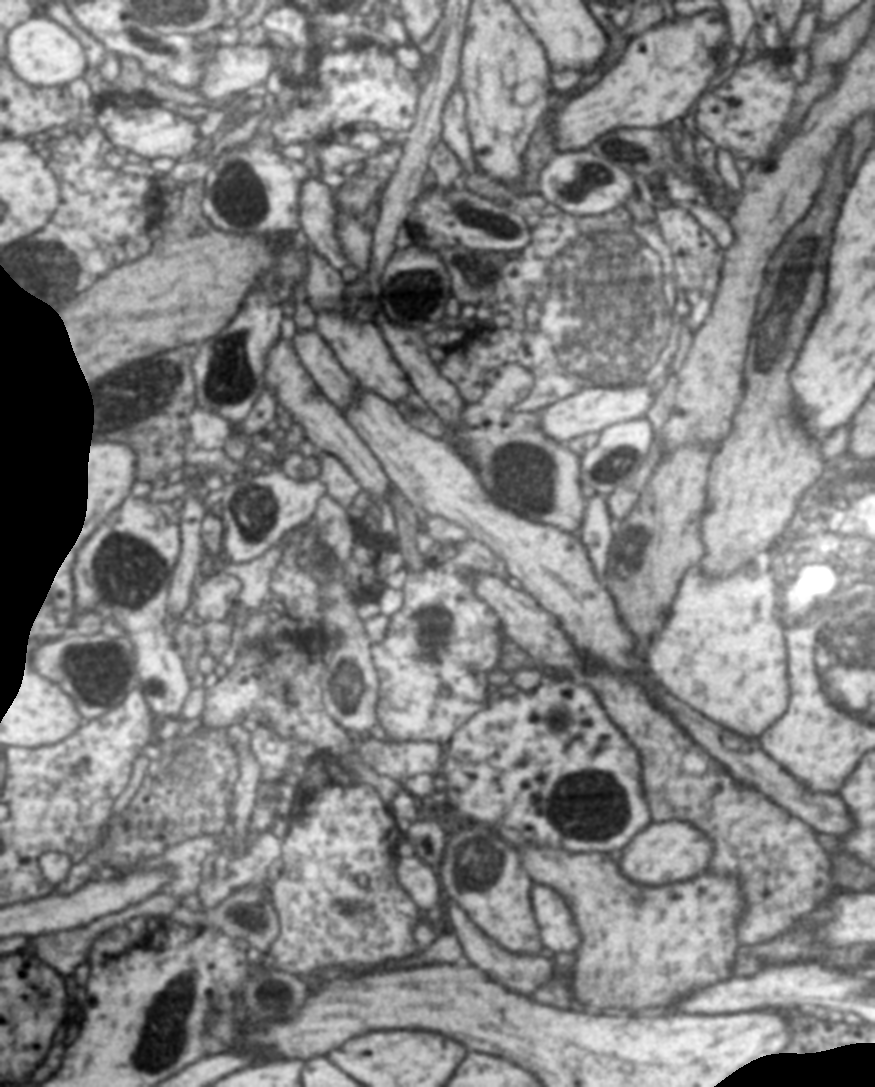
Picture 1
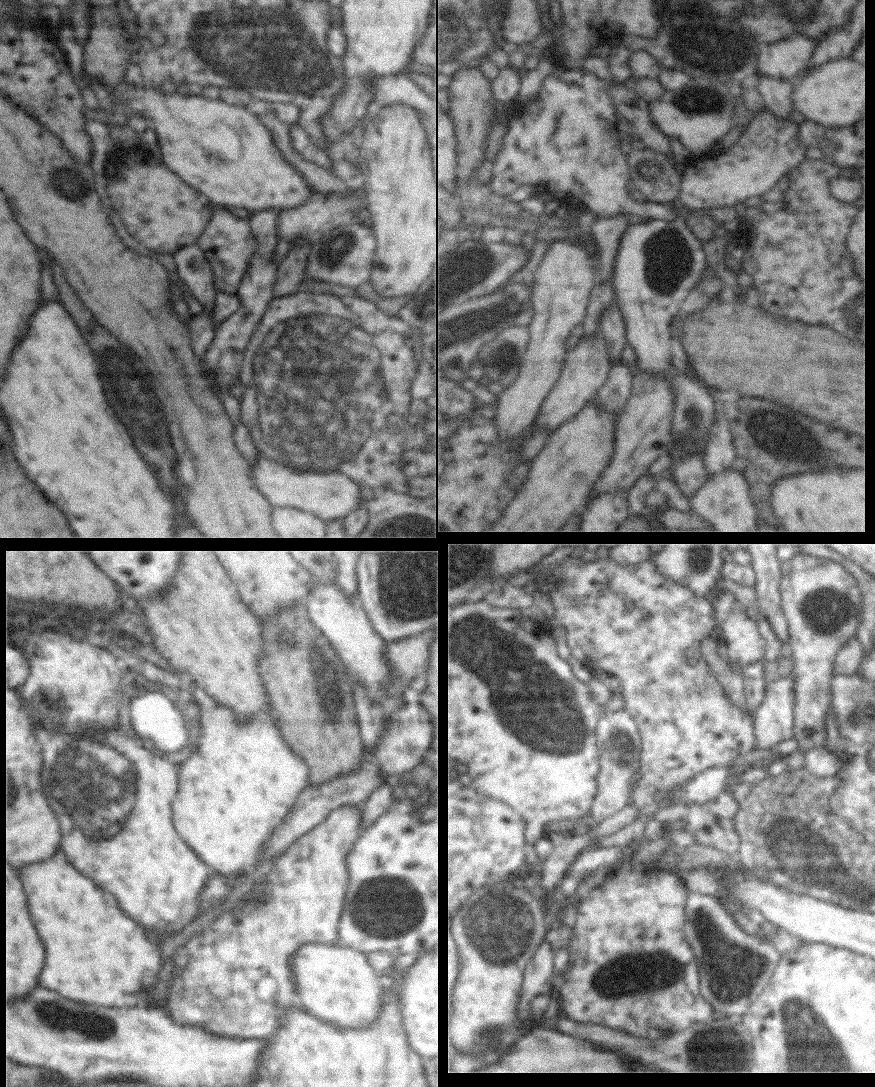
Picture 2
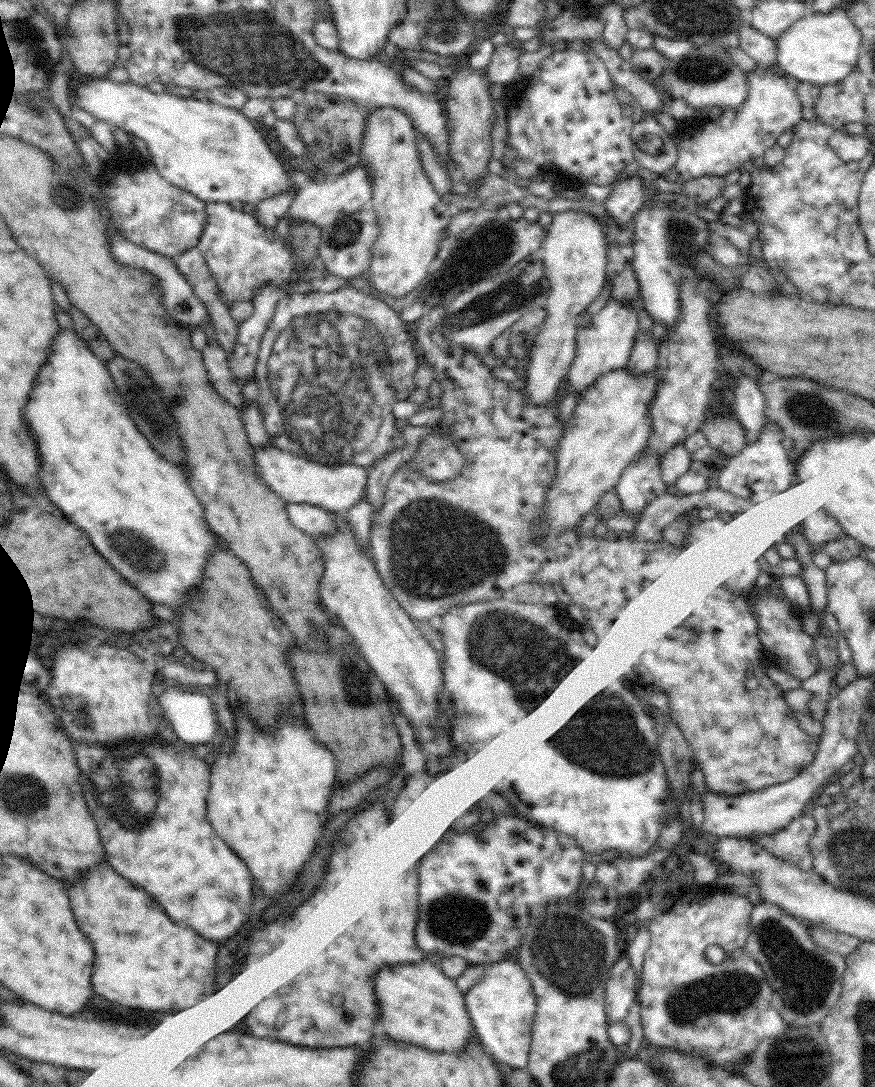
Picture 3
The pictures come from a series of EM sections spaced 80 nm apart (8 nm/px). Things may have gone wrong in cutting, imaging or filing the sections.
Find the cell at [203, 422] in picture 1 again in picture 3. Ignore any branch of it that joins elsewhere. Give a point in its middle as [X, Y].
[751, 411]

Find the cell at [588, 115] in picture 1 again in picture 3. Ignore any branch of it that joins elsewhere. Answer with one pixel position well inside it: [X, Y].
[214, 152]

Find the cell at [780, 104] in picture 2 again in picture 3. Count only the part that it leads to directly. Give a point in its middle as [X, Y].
[764, 50]

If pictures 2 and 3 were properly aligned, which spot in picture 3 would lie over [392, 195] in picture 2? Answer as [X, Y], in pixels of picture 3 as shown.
[389, 185]

